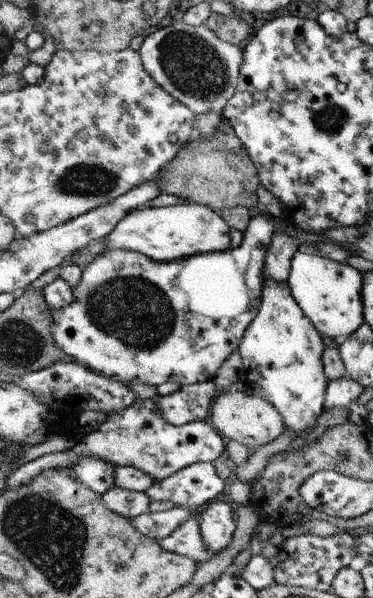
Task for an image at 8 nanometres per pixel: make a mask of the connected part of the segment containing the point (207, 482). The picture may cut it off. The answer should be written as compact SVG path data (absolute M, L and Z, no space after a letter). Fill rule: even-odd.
M196 462L165 480L159 480L147 493L154 501L171 501L176 506L202 510L213 502L223 489L225 483L217 476L213 463Z

